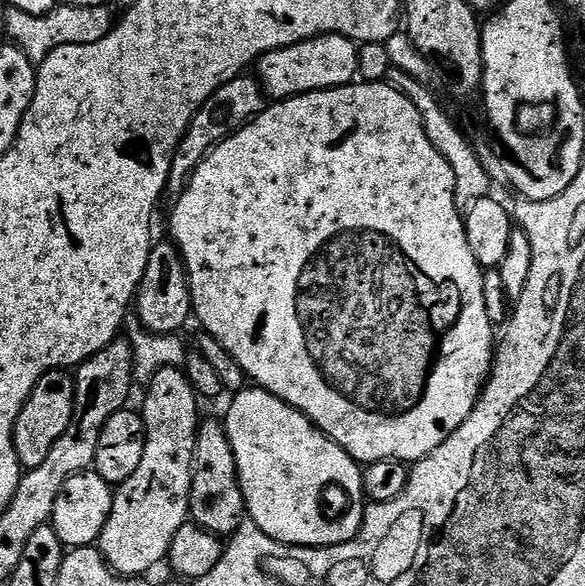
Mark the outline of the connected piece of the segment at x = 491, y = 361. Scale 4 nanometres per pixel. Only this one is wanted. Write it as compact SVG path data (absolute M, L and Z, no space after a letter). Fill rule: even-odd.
M357 81L348 87L332 87L330 91L312 91L306 95L297 95L294 99L270 102L261 114L254 116L232 135L226 136L209 152L202 163L194 169L185 191L172 206L173 212L169 215L169 231L173 235L170 236L172 242L176 243L181 250L181 260L185 262L185 268L189 274L193 315L201 322L201 327L205 330L204 334L208 338L219 341L219 345L223 345L223 349L227 349L227 353L231 353L231 357L235 357L235 361L239 361L246 376L256 386L262 387L264 391L269 391L287 405L291 405L296 411L305 414L328 439L340 445L352 459L357 460L358 464L368 465L384 459L399 459L406 465L412 465L417 460L430 455L435 449L439 449L439 445L443 445L443 441L447 441L447 437L451 437L451 433L455 433L455 429L459 429L459 425L463 425L463 421L467 421L467 417L471 417L477 400L481 398L481 392L485 390L487 380L495 367L495 335L493 339L495 326L488 319L487 308L484 304L483 268L478 263L475 253L471 253L471 245L467 241L463 211L458 207L455 197L455 173L451 173L451 165L447 165L447 161L439 153L439 149L435 149L435 145L431 145L431 141L423 129L421 111L415 109L413 102L396 87L385 81L380 83Z

